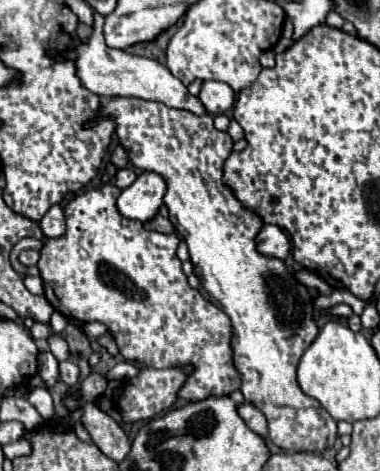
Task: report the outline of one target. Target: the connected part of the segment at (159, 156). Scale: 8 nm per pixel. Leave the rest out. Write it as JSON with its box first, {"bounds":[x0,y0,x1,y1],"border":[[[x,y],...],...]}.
{"bounds":[101,97,337,453],"border":[[[115,97],[105,101],[101,105],[101,115],[115,117],[117,137],[121,145],[129,151],[131,163],[141,171],[155,171],[167,181],[165,205],[169,209],[169,221],[173,223],[175,233],[189,245],[193,271],[201,281],[201,295],[217,305],[221,311],[225,311],[231,319],[233,359],[235,367],[243,377],[241,393],[245,401],[261,409],[267,417],[269,441],[289,453],[321,453],[331,447],[337,439],[337,423],[313,397],[305,395],[297,383],[299,359],[319,333],[319,327],[313,321],[313,297],[309,295],[309,289],[293,277],[293,273],[281,259],[263,257],[255,249],[255,235],[259,233],[263,223],[255,213],[243,209],[229,191],[229,187],[225,187],[223,183],[223,163],[233,151],[233,141],[229,133],[217,131],[209,113],[197,117],[191,111],[171,109],[163,103],[137,97]]]}

